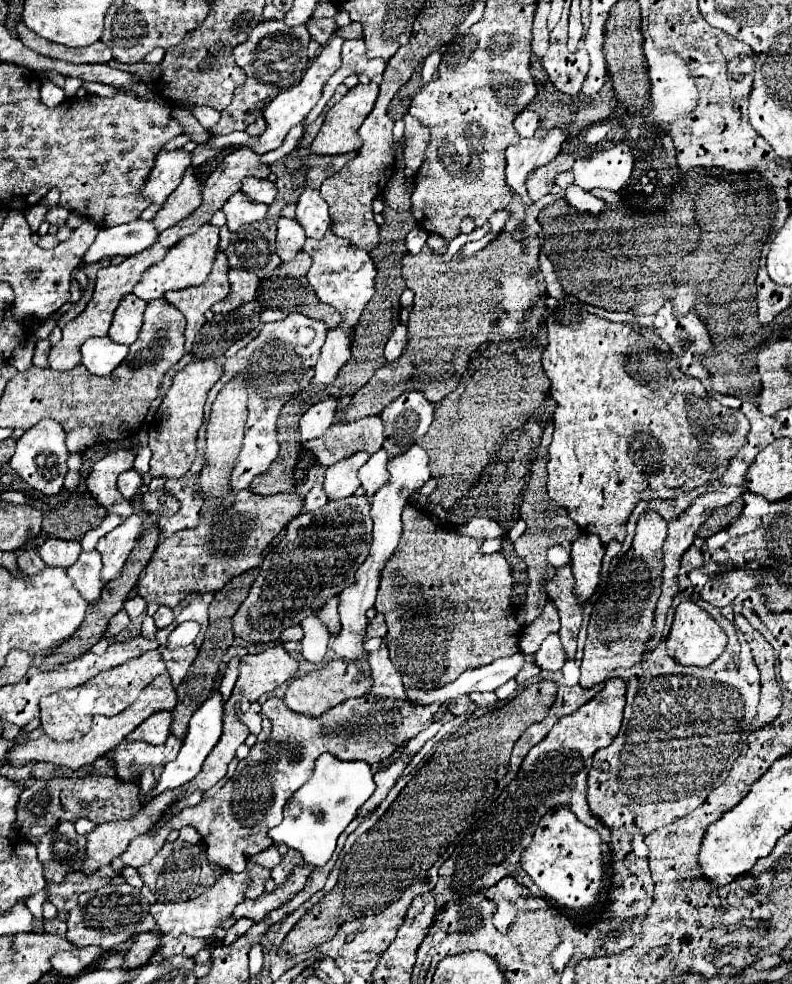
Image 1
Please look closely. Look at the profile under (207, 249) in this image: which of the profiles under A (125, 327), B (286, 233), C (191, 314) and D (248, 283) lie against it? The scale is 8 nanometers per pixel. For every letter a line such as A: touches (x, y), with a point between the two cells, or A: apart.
A: touches (139, 297)
B: apart
C: touches (194, 285)
D: apart

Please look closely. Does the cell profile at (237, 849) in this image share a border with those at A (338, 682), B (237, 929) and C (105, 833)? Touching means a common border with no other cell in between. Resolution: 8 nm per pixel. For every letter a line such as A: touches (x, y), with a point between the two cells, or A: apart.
A: touches (324, 712)
B: apart
C: touches (130, 840)

